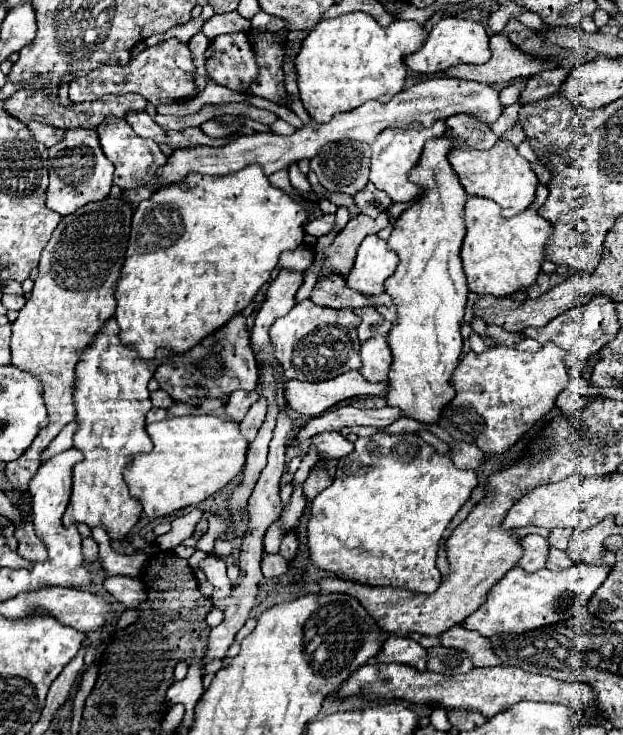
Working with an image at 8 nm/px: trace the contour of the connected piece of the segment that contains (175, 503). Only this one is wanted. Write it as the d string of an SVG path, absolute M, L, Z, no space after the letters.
M205 416L165 418L147 426L153 450L137 454L124 470L123 476L129 492L141 502L149 518L163 518L185 506L195 506L227 486L243 468L247 442L239 432L239 424Z

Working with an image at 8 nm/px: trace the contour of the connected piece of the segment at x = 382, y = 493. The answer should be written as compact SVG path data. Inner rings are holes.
M373 434L369 438L359 438L355 442L355 450L341 458L337 464L337 476L329 488L319 492L315 500L311 502L311 518L307 526L307 544L309 544L309 560L313 566L317 566L323 572L331 572L335 576L367 584L367 586L393 586L401 590L411 590L411 592L421 592L421 594L431 594L437 590L441 582L441 572L435 566L437 550L439 550L439 540L447 528L447 524L453 520L453 516L459 512L459 508L469 500L473 488L477 486L477 474L473 470L457 470L453 462L447 456L437 454L435 448L431 448L423 438L415 434Z

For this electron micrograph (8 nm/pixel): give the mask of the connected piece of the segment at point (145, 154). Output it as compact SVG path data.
M107 118L107 122L99 124L97 134L99 134L99 144L101 144L103 154L115 164L113 184L119 186L121 190L135 190L135 188L139 188L139 182L135 182L133 172L137 172L137 170L155 172L157 168L161 168L167 162L167 156L159 150L159 146L155 142L151 142L151 140L139 138L133 132L133 128L123 118Z

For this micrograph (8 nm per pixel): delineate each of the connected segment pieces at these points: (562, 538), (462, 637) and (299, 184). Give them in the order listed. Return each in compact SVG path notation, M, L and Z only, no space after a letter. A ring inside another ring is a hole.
M555 528L551 530L551 534L547 536L547 542L553 546L553 548L559 548L559 550L565 550L567 548L567 540L571 538L571 528Z
M453 626L447 632L443 632L439 638L443 646L447 648L457 648L457 650L467 652L475 666L501 666L503 664L491 646L491 640L483 638L479 632L471 632L471 630L463 630L461 626Z
M295 162L289 166L289 180L291 180L291 186L295 190L299 190L299 192L311 192L311 184L309 184L307 176L297 168Z

